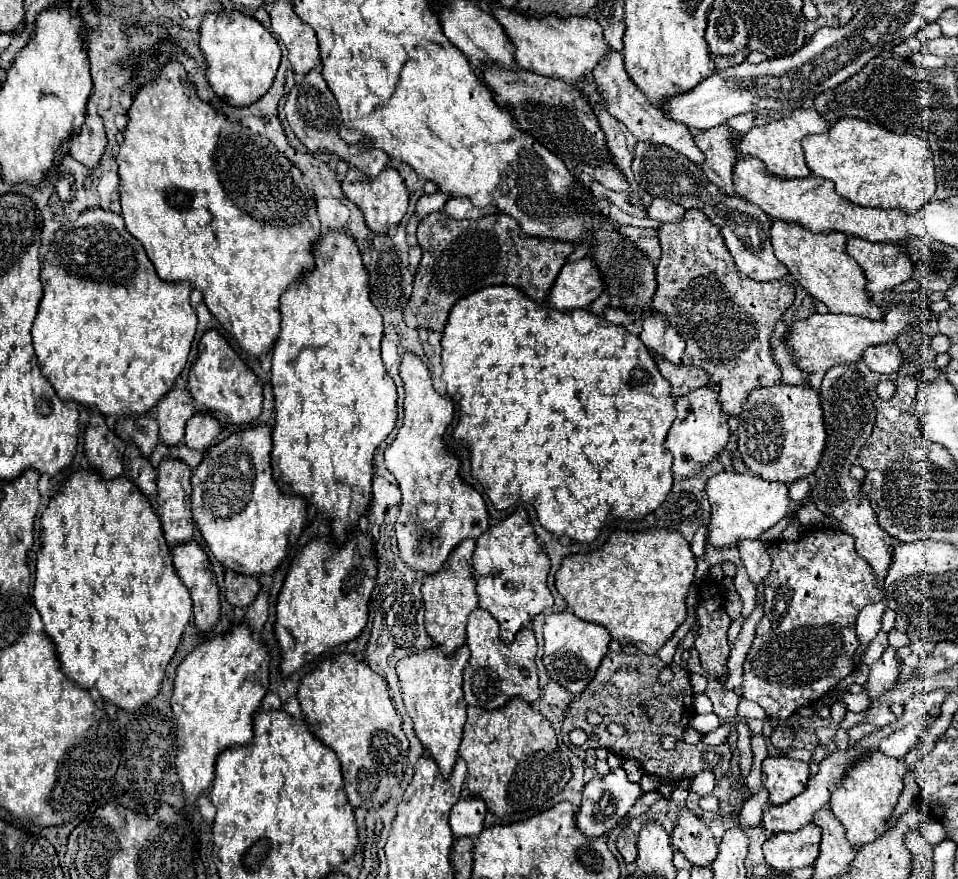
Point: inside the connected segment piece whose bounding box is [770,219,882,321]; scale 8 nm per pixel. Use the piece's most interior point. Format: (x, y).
(818, 262)

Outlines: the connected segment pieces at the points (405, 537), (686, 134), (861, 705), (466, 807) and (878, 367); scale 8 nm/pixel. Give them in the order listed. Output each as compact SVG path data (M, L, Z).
M404 353L402 355L402 365L400 365L400 377L404 381L404 425L400 427L394 443L386 449L384 459L388 471L396 477L400 491L402 491L402 505L396 521L396 537L398 537L398 551L400 551L400 561L408 563L408 567L414 567L416 571L426 571L426 575L436 573L442 569L442 565L448 561L450 553L466 539L478 539L488 531L488 511L484 505L482 495L466 485L458 477L458 465L460 461L452 457L448 451L444 451L444 439L442 433L448 429L448 425L454 419L454 403L448 395L438 395L432 387L430 371L424 367L424 363L412 355Z
M612 51L606 59L602 59L600 67L594 69L594 81L598 85L600 91L600 101L606 107L606 111L616 117L618 121L622 121L636 137L638 141L650 141L650 143L658 143L658 145L668 145L670 149L686 155L690 161L694 163L702 163L704 155L702 151L694 145L692 141L692 133L688 127L684 127L682 123L672 123L672 119L664 119L664 113L658 111L658 107L652 107L644 95L630 83L628 73L624 71L624 63L622 63L622 53Z
M864 687L860 693L856 693L856 695L840 693L840 695L838 695L838 699L842 699L842 701L846 703L848 711L852 711L854 713L866 711L866 709L868 709L868 705L870 705L870 695L868 695L868 689L866 689L866 687Z
M460 799L450 813L450 827L456 839L476 837L484 829L488 809L482 799Z
M884 343L864 351L862 359L876 373L896 373L904 365L904 355L896 343Z

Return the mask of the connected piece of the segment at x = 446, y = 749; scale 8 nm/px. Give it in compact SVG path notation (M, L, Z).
M430 647L422 653L404 657L398 663L398 679L402 687L402 699L408 715L414 721L414 733L420 739L424 751L436 761L442 775L452 775L452 767L458 759L458 747L462 729L466 723L466 703L462 697L462 671L470 659L468 647L460 647L452 657L446 657L438 647Z

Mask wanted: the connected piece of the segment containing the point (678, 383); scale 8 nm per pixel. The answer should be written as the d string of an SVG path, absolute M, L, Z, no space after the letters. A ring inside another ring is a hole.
M656 357L658 369L664 379L672 385L672 397L688 395L688 391L696 391L704 385L708 385L708 375L698 367L684 367L684 365L672 365L670 361Z

